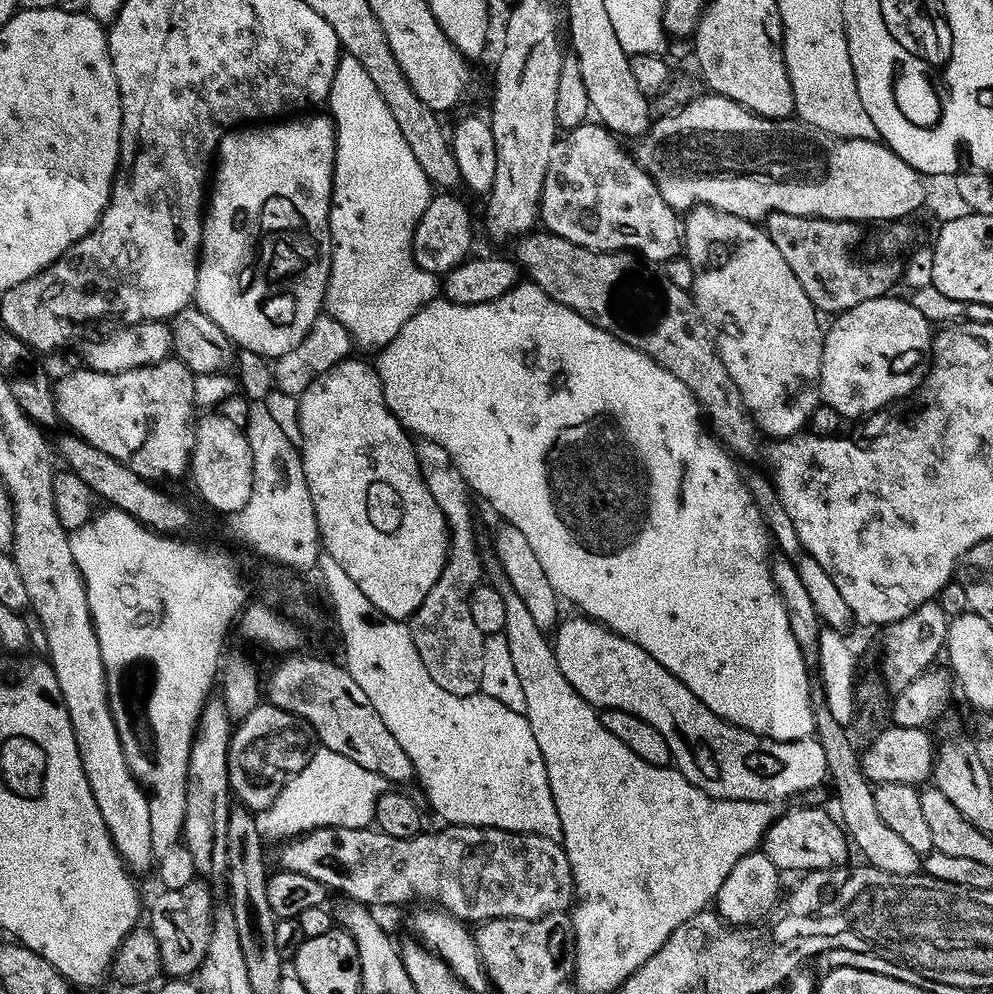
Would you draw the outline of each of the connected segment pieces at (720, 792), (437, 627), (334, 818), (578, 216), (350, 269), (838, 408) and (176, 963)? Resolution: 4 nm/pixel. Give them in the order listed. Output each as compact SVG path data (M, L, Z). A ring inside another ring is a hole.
M576 616L573 620L559 621L555 629L554 647L558 670L574 686L577 694L597 710L617 708L630 714L638 714L654 730L666 738L666 746L670 746L672 764L694 786L698 786L706 794L717 796L723 800L771 800L787 801L787 796L799 797L806 790L821 787L829 775L826 756L816 738L806 740L772 740L769 736L759 736L747 732L745 728L737 728L720 716L715 716L704 703L690 691L683 682L674 678L642 646L619 636L611 628L604 627L595 619L583 620Z
M421 439L416 444L416 457L430 494L434 494L434 502L438 502L438 510L442 510L448 523L450 555L442 574L406 623L414 650L418 650L418 658L422 658L422 666L426 666L426 674L434 678L435 684L442 686L442 690L450 690L450 694L475 696L482 682L485 633L478 630L470 607L470 593L478 580L476 572L478 576L482 568L478 540L472 537L476 532L476 524L472 521L474 496L446 446L436 440Z
M321 747L308 757L306 766L288 779L288 785L274 798L274 802L259 813L258 823L261 837L265 841L288 842L294 836L302 836L315 828L367 828L373 823L376 815L376 800L386 791L384 777L370 770L363 769L357 763L342 757L333 750Z
M585 122L579 124L577 128L569 128L557 139L555 146L550 150L550 158L546 166L544 185L540 190L540 203L538 205L538 220L547 231L553 232L555 236L566 238L583 248L589 248L595 252L623 252L625 250L639 254L649 262L661 262L668 260L675 252L679 253L682 248L682 224L678 219L677 209L662 198L655 180L648 177L648 173L640 167L635 159L632 160L620 149L621 141L613 133L609 132L603 124L599 122Z
M347 54L336 61L336 73L328 91L327 111L336 125L336 159L332 166L332 269L328 275L326 308L331 316L352 335L353 341L364 348L379 350L388 344L418 310L437 299L442 284L437 273L427 272L416 265L412 257L412 235L434 195L433 185L424 176L422 166L410 154L398 122L394 122L382 94L370 82L370 76L356 58Z
M896 294L879 296L870 302L862 302L848 312L841 312L835 317L832 329L824 332L824 353L822 354L822 370L820 371L820 395L825 405L829 404L840 416L864 416L867 412L876 412L879 408L887 406L891 400L903 401L909 394L915 393L923 385L928 367L934 355L934 328L929 320L923 316L922 311L912 305L911 299L899 300Z
M193 882L178 890L160 890L152 904L150 927L154 938L160 942L160 967L172 978L191 977L206 958L214 903L211 890L200 883L204 882Z

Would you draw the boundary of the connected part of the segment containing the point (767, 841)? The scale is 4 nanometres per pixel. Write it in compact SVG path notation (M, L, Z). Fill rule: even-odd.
M820 806L789 807L764 831L762 851L781 873L803 874L819 868L844 866L849 863L850 841L841 825L832 820Z

